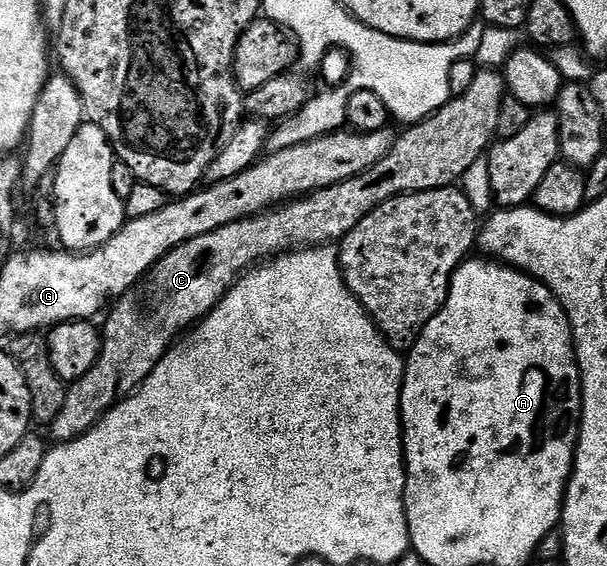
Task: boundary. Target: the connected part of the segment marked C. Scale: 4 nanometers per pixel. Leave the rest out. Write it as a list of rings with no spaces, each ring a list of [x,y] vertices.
[[[494,68],[479,69],[476,80],[472,80],[472,88],[468,88],[464,96],[451,97],[446,106],[436,111],[433,117],[403,129],[406,131],[395,137],[394,147],[360,176],[344,180],[338,186],[329,186],[326,190],[316,190],[313,194],[299,197],[281,208],[255,214],[253,218],[224,224],[224,228],[216,228],[216,232],[204,232],[204,236],[196,236],[172,248],[172,252],[168,252],[154,265],[154,299],[151,300],[150,307],[142,306],[141,300],[134,298],[135,296],[127,296],[113,303],[112,309],[105,315],[106,323],[101,323],[100,326],[100,356],[96,364],[92,364],[92,372],[88,372],[88,376],[67,385],[64,409],[61,410],[60,416],[56,416],[56,420],[50,423],[49,437],[54,437],[53,441],[58,444],[76,440],[82,434],[88,433],[111,408],[135,394],[144,384],[144,380],[152,376],[156,364],[160,364],[166,351],[175,345],[174,337],[181,330],[189,331],[202,319],[207,318],[214,311],[214,305],[238,283],[247,270],[267,260],[273,260],[280,254],[337,243],[345,238],[348,232],[352,232],[352,228],[356,228],[356,224],[360,224],[360,220],[364,220],[364,216],[368,216],[377,206],[399,198],[402,194],[453,187],[457,183],[454,181],[464,177],[477,164],[478,157],[482,153],[483,157],[491,149],[495,141],[494,133],[502,122],[502,101],[507,101],[507,98],[505,77]]]

